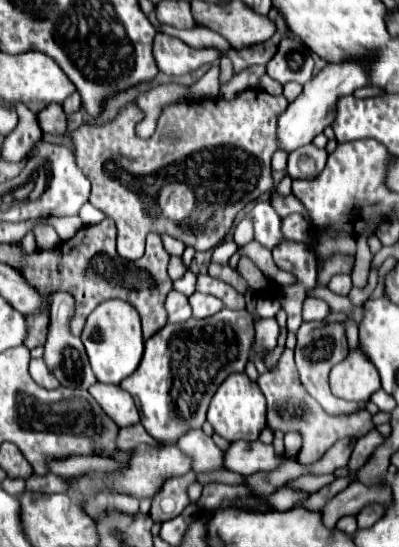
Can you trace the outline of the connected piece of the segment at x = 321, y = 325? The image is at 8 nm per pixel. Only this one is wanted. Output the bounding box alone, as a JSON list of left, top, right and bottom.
[296,322,368,416]

